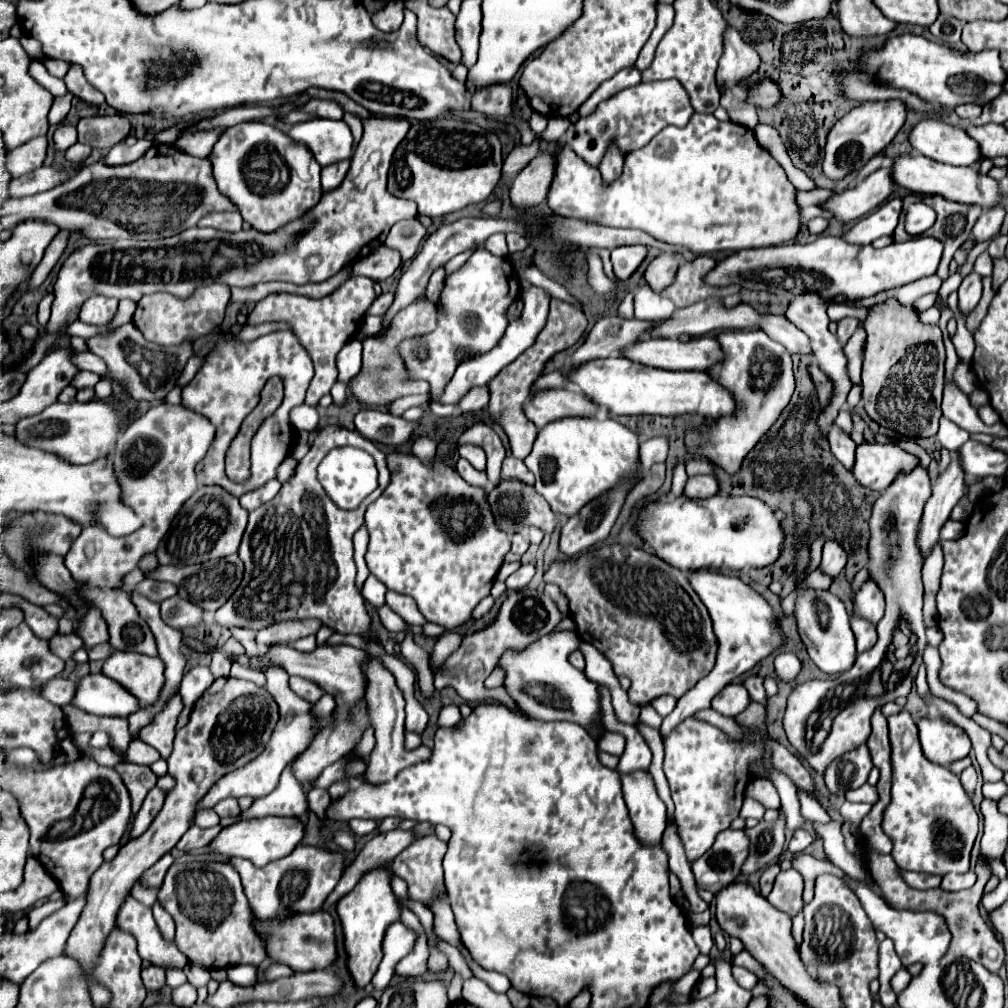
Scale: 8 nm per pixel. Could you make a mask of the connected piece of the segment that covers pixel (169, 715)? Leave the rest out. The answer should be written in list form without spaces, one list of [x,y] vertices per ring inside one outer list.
[[[174,696],[170,702],[168,702],[168,708],[164,708],[164,712],[160,712],[152,724],[144,726],[138,730],[138,740],[142,740],[144,744],[156,748],[162,758],[166,760],[172,752],[172,740],[174,740],[174,726],[176,726],[176,718],[180,714],[184,706],[180,704],[180,696]]]

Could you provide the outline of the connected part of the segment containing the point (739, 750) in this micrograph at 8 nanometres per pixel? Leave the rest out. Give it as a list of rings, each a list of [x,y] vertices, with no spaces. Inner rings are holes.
[[[694,716],[680,722],[668,736],[662,738],[662,742],[664,742],[664,754],[666,754],[664,756],[664,774],[670,784],[672,800],[676,804],[678,836],[684,844],[684,850],[686,850],[686,856],[690,862],[696,860],[698,856],[702,856],[714,844],[716,834],[726,830],[730,826],[730,822],[734,818],[738,818],[746,784],[752,780],[748,766],[760,758],[764,758],[764,764],[768,768],[768,778],[778,788],[788,828],[794,832],[794,830],[802,828],[804,824],[812,824],[814,834],[818,836],[816,826],[820,822],[812,822],[802,816],[796,786],[792,784],[792,780],[788,780],[788,776],[770,768],[770,760],[764,754],[762,744],[734,742],[720,728],[716,728],[704,720],[698,720]]]

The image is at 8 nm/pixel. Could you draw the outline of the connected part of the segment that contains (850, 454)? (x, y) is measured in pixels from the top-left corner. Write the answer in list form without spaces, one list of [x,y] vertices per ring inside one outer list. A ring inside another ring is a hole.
[[[832,424],[832,428],[828,430],[828,442],[830,442],[832,454],[850,470],[854,464],[854,450],[856,450],[854,440],[842,428]]]

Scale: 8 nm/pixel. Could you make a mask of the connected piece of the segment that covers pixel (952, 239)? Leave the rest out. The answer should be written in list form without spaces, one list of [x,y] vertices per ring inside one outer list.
[[[910,194],[904,198],[902,212],[906,212],[906,208],[912,202],[924,202],[936,210],[936,222],[932,228],[926,230],[926,234],[938,238],[944,244],[944,254],[942,254],[940,266],[936,270],[936,276],[946,280],[948,278],[948,264],[950,264],[954,252],[970,238],[970,230],[972,230],[972,226],[978,220],[982,210],[976,206],[968,208],[968,204],[956,204],[956,202],[944,200],[942,196]]]

